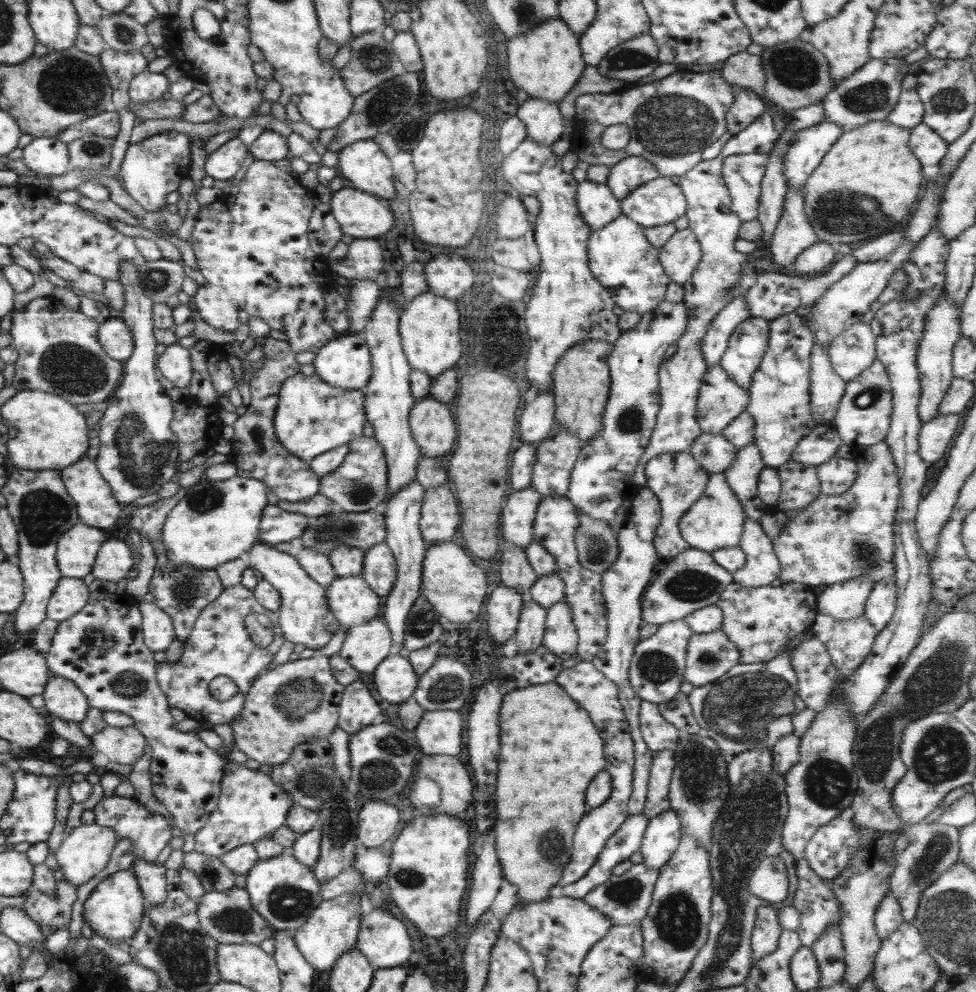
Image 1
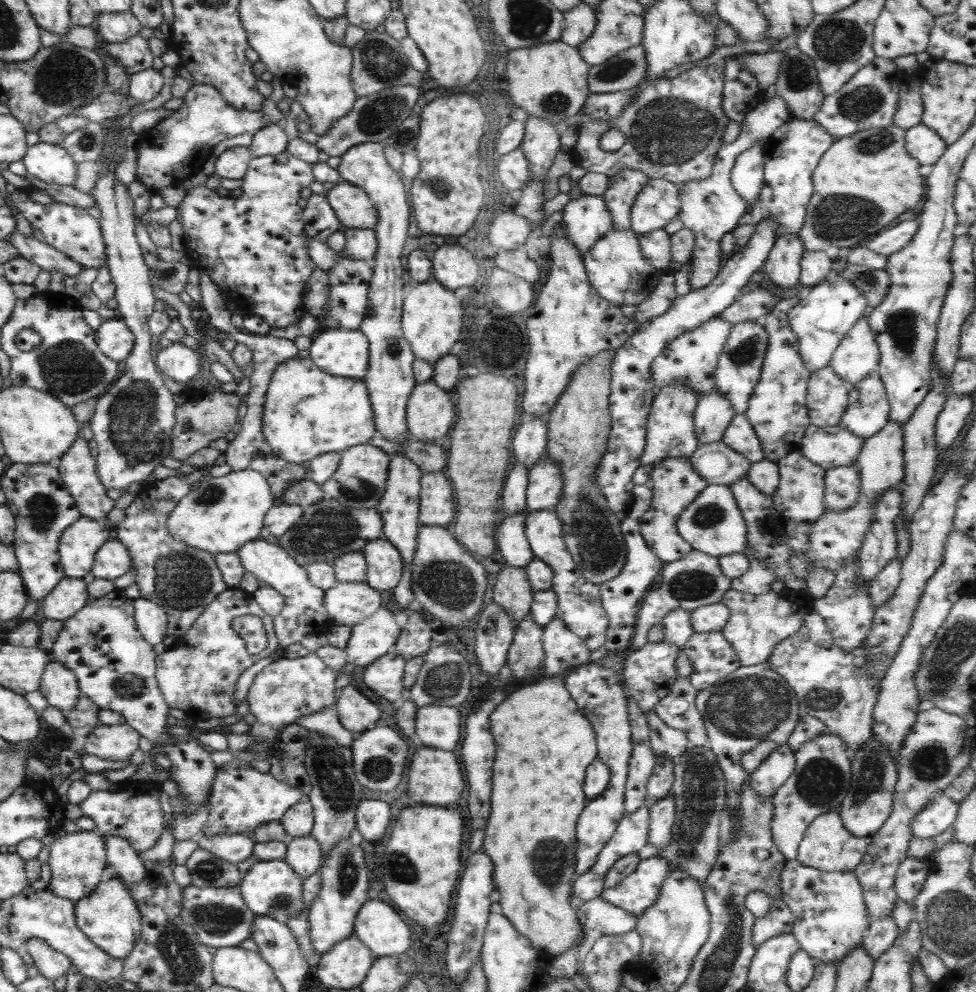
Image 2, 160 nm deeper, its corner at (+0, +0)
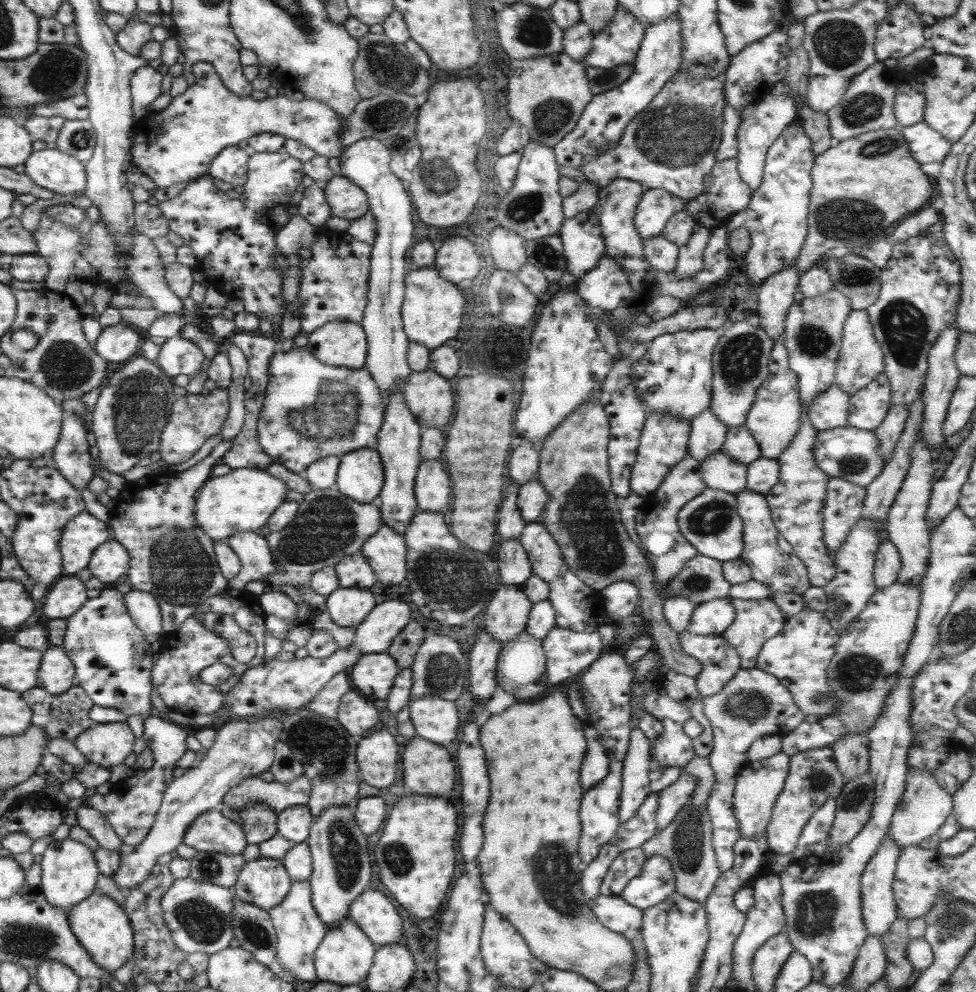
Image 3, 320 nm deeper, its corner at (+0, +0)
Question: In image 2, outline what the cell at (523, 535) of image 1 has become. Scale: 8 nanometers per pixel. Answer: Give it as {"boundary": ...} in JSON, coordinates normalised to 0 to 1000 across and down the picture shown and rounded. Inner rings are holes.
{"boundary":[[[537,515],[528,520],[513,521],[506,536],[508,560],[522,571],[537,573],[546,561],[538,543],[539,518],[540,515]]]}

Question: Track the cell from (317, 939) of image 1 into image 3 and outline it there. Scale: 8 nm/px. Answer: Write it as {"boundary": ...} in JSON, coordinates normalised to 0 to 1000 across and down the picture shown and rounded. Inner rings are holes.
{"boundary":[[[353,811],[336,813],[320,826],[319,833],[313,849],[317,854],[319,864],[319,881],[316,885],[318,891],[318,908],[327,924],[327,927],[334,933],[343,931],[345,928],[357,925],[357,913],[362,906],[368,903],[377,895],[380,881],[378,853],[374,849],[375,841],[364,831],[361,820]]]}

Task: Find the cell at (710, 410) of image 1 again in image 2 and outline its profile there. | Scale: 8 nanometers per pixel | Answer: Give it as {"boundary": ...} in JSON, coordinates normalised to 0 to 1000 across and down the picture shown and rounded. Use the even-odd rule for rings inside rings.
{"boundary":[[[734,393],[716,398],[709,417],[710,435],[715,448],[737,446],[752,417],[748,405]]]}

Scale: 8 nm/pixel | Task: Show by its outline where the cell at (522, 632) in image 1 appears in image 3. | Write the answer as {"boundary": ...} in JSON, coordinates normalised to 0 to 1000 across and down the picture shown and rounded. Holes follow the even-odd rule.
{"boundary":[[[538,636],[533,637],[526,645],[513,650],[506,673],[507,690],[524,700],[528,706],[548,706],[552,700],[558,698],[560,692],[558,666],[554,645]]]}

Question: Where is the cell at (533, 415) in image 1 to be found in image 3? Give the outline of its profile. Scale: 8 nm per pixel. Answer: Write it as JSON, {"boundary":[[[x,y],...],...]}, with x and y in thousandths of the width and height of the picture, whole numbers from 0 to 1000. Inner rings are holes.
{"boundary":[[[530,442],[528,450],[524,451],[522,456],[522,466],[519,466],[519,478],[526,487],[538,488],[549,481],[551,472],[551,449],[546,450],[545,446],[537,442]]]}

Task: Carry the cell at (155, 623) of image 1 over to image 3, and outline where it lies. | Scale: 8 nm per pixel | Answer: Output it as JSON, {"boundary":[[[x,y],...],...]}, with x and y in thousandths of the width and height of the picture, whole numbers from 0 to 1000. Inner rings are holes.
{"boundary":[[[134,594],[126,598],[126,610],[136,629],[147,638],[148,644],[159,647],[167,637],[162,610],[152,597]]]}

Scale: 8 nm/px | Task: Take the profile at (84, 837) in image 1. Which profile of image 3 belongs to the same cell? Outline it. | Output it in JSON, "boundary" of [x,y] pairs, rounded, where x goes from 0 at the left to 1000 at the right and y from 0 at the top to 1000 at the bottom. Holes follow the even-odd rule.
{"boundary":[[[54,846],[43,860],[41,868],[41,890],[38,897],[52,912],[69,917],[76,911],[89,905],[97,893],[97,885],[101,881],[95,859],[83,849],[70,846]]]}

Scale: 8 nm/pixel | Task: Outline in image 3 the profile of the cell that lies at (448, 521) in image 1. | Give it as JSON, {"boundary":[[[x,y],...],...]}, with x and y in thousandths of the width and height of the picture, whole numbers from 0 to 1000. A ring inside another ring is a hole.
{"boundary":[[[431,464],[427,469],[423,497],[428,515],[453,517],[460,506],[462,486],[448,464]]]}

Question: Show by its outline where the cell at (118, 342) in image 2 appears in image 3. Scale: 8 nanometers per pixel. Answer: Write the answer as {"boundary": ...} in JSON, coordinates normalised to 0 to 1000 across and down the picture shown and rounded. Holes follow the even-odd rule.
{"boundary":[[[128,325],[105,330],[96,354],[109,365],[126,365],[134,362],[141,353],[144,341]]]}

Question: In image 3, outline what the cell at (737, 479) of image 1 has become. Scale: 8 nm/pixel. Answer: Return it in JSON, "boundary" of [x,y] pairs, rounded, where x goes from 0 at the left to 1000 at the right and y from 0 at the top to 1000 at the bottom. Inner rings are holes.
{"boundary":[[[761,493],[753,499],[753,504],[755,518],[760,524],[761,549],[758,564],[768,573],[770,585],[783,589],[791,598],[822,600],[830,591],[825,570],[817,563],[811,550],[792,531],[783,500]]]}

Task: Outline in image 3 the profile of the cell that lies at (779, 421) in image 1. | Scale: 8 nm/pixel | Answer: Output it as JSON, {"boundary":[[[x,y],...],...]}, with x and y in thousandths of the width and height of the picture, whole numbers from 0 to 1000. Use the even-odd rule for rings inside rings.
{"boundary":[[[799,343],[791,346],[787,359],[787,378],[774,394],[769,411],[765,414],[762,428],[776,447],[779,460],[797,463],[802,453],[817,435],[820,424],[820,403],[817,395],[817,380],[807,370],[805,350]]]}

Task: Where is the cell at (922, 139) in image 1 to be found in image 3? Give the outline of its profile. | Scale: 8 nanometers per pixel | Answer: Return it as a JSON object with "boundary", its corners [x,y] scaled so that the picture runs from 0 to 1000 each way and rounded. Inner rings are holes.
{"boundary":[[[948,123],[934,127],[920,128],[927,140],[930,152],[943,166],[950,163],[964,163],[973,150],[973,143],[950,128]]]}

